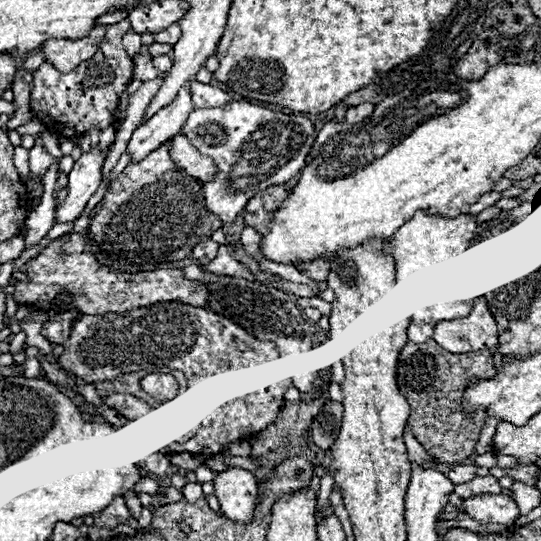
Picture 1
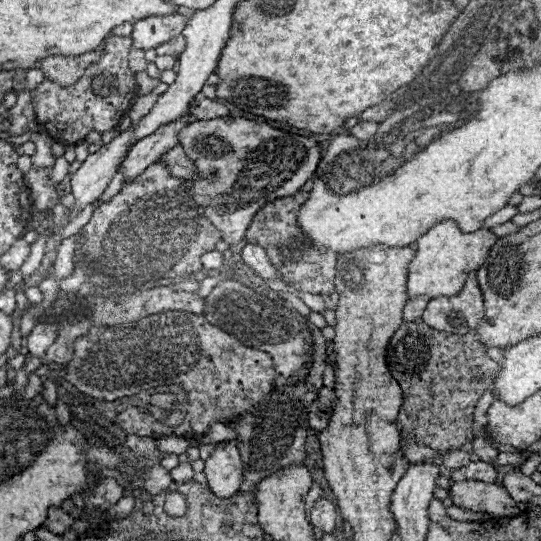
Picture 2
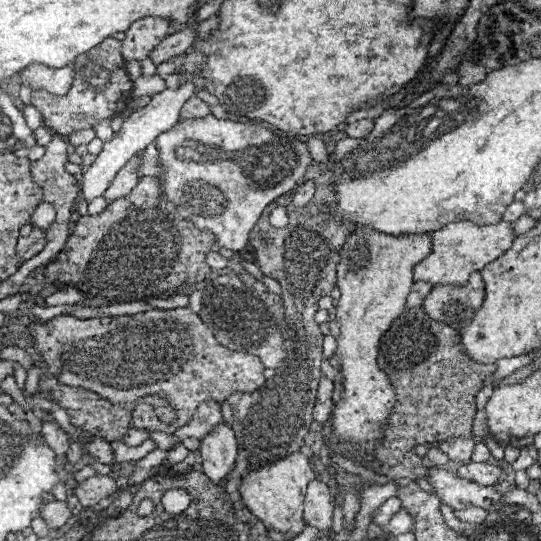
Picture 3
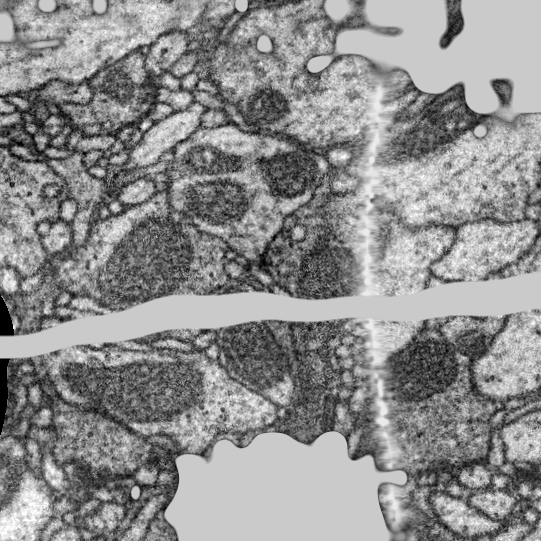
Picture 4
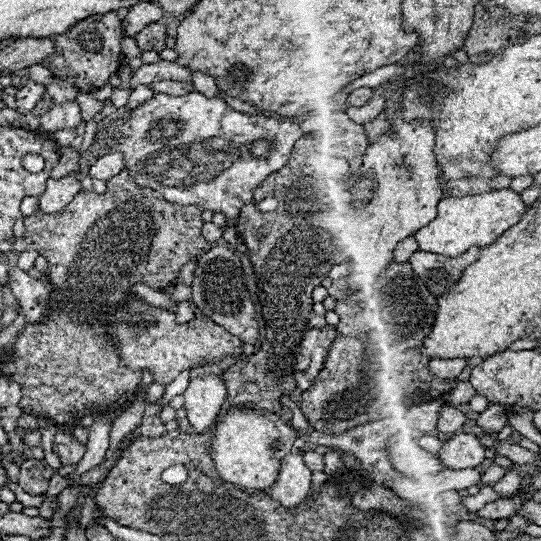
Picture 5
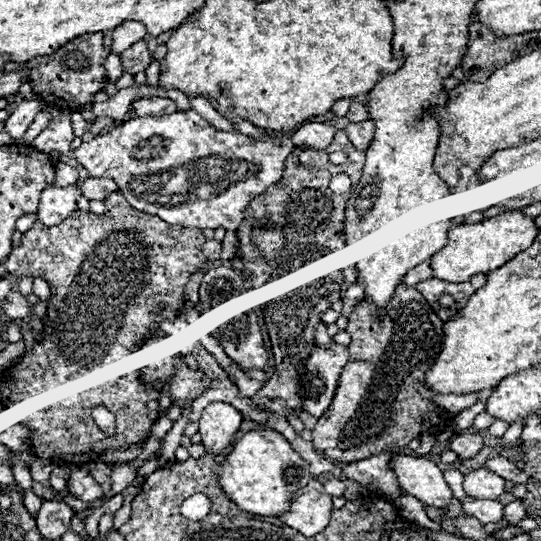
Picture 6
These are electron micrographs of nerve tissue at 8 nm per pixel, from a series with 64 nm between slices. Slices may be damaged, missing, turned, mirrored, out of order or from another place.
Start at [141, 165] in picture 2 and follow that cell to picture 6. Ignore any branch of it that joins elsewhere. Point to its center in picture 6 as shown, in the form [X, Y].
[96, 189]

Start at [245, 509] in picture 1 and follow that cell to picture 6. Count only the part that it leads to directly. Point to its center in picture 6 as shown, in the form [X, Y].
[219, 421]

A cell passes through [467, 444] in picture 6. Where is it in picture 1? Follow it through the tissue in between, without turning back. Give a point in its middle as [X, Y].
[462, 473]

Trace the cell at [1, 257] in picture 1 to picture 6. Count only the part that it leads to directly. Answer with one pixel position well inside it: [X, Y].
[57, 202]

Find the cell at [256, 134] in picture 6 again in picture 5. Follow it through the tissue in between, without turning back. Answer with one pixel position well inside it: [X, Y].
[237, 105]

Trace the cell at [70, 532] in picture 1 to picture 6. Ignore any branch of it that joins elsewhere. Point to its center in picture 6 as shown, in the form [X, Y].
[53, 521]

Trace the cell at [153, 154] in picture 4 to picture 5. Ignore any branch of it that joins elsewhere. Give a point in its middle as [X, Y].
[142, 93]

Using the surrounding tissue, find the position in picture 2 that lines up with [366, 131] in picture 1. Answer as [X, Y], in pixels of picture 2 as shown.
[376, 150]

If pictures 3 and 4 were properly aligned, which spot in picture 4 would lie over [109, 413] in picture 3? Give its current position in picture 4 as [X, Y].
[124, 446]

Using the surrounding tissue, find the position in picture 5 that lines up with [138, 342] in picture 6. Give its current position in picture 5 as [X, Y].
[132, 319]

